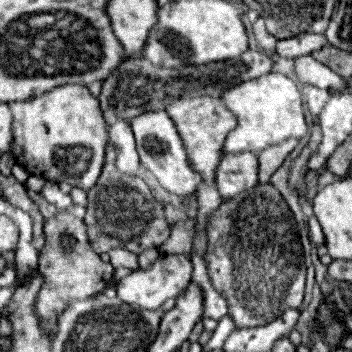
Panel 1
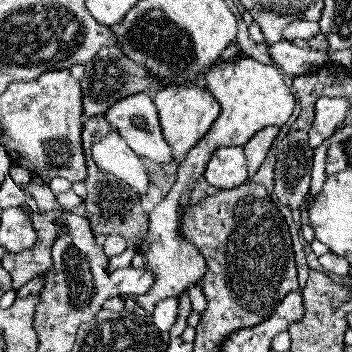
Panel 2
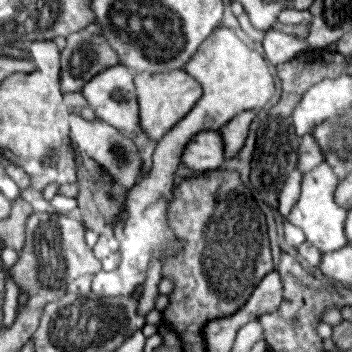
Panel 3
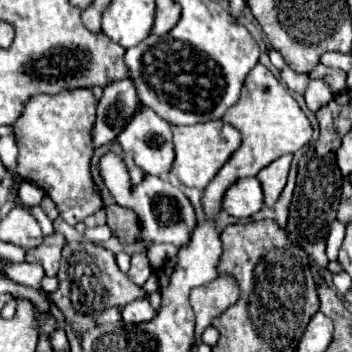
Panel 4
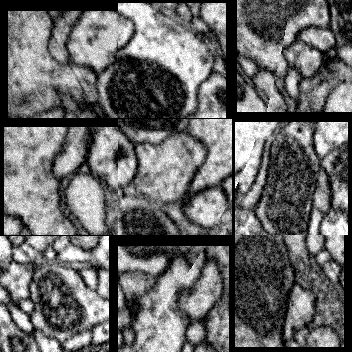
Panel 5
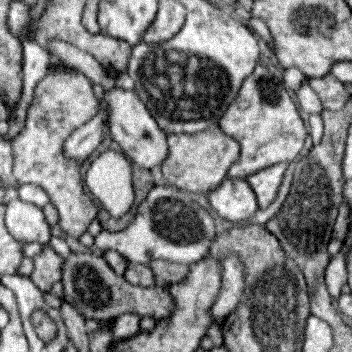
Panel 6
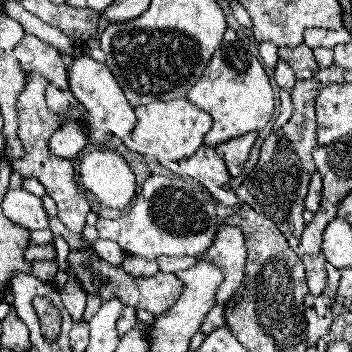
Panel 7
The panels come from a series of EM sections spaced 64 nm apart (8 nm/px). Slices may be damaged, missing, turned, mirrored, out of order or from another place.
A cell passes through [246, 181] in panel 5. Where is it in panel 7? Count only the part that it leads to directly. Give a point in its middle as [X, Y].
[235, 153]

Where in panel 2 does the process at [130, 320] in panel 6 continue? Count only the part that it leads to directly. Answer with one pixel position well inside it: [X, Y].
[130, 281]

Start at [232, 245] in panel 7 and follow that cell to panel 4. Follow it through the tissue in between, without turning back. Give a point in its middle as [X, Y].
[207, 301]

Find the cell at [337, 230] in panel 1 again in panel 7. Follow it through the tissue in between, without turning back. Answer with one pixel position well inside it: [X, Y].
[339, 245]

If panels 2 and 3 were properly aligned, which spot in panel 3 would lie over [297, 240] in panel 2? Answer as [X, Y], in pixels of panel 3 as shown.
[273, 226]

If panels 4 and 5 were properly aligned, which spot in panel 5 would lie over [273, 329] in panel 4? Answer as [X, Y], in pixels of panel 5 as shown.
[254, 307]

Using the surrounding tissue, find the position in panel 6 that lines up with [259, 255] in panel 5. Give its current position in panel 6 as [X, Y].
[281, 284]

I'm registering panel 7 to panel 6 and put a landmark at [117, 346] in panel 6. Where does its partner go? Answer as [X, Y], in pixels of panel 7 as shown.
[119, 334]

